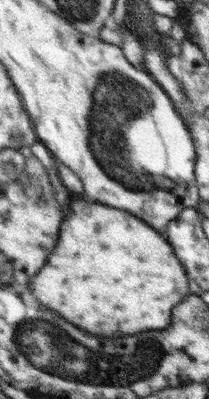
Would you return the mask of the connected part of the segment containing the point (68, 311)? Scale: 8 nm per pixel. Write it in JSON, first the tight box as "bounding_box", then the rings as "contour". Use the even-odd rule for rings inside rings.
{"bounding_box":[29,199,190,337],"contour":[[[71,199],[66,209],[66,220],[60,233],[60,245],[50,253],[46,267],[29,277],[29,288],[34,297],[60,317],[96,337],[136,335],[148,329],[164,329],[170,325],[171,311],[176,303],[190,295],[189,281],[179,259],[165,235],[144,221],[100,203]]]}

